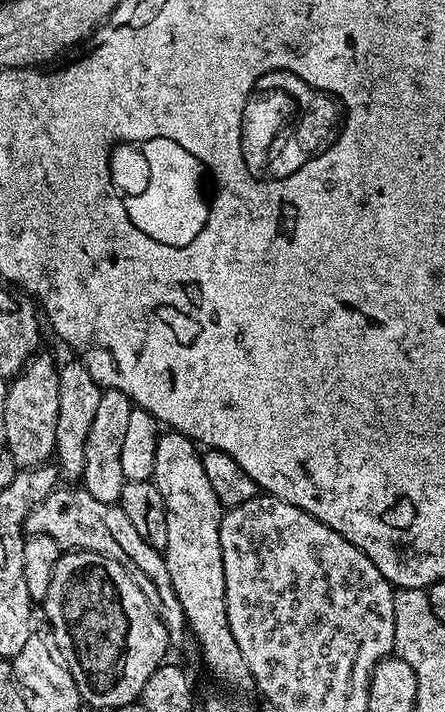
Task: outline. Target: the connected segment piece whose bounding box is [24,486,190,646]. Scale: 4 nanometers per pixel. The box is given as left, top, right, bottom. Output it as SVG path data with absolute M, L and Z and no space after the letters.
M57 486L30 514L24 523L24 535L49 536L58 542L61 550L73 552L97 552L122 566L126 574L146 594L146 602L158 614L158 618L168 631L169 645L189 643L190 633L186 614L182 614L182 602L178 602L178 594L174 594L174 582L170 582L170 570L166 570L164 553L159 548L150 546L138 535L138 530L130 518L120 509L119 503L107 504L98 502L94 494L90 494L83 486Z

